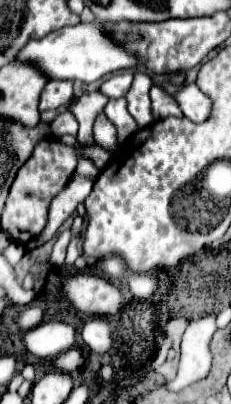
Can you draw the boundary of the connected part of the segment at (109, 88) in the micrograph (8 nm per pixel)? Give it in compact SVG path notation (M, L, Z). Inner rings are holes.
M120 72L104 80L100 86L100 92L108 98L120 98L120 96L126 96L130 84L132 84L132 72Z

